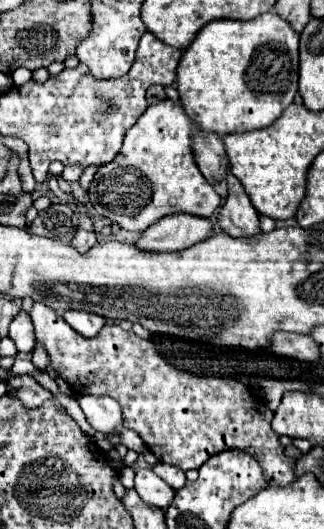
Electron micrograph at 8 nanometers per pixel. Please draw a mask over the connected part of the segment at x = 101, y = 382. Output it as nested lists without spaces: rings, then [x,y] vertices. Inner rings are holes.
[[[35,304],[31,310],[31,320],[35,326],[35,336],[37,342],[43,344],[51,356],[51,366],[53,370],[65,378],[71,388],[77,394],[93,394],[101,396],[107,394],[115,398],[121,406],[123,412],[123,424],[137,432],[147,448],[159,458],[161,462],[173,464],[177,468],[183,468],[185,472],[191,468],[201,468],[213,454],[229,450],[229,448],[239,448],[243,452],[249,452],[255,460],[259,460],[265,476],[271,480],[275,486],[287,486],[295,480],[295,458],[285,458],[285,446],[279,442],[279,436],[271,428],[273,412],[269,410],[265,400],[255,400],[251,390],[233,380],[233,378],[217,378],[217,376],[195,376],[183,370],[177,370],[175,366],[167,364],[159,352],[155,350],[151,340],[141,340],[133,332],[121,330],[117,324],[113,326],[103,326],[101,332],[93,338],[85,338],[61,318],[53,308],[45,304]]]

